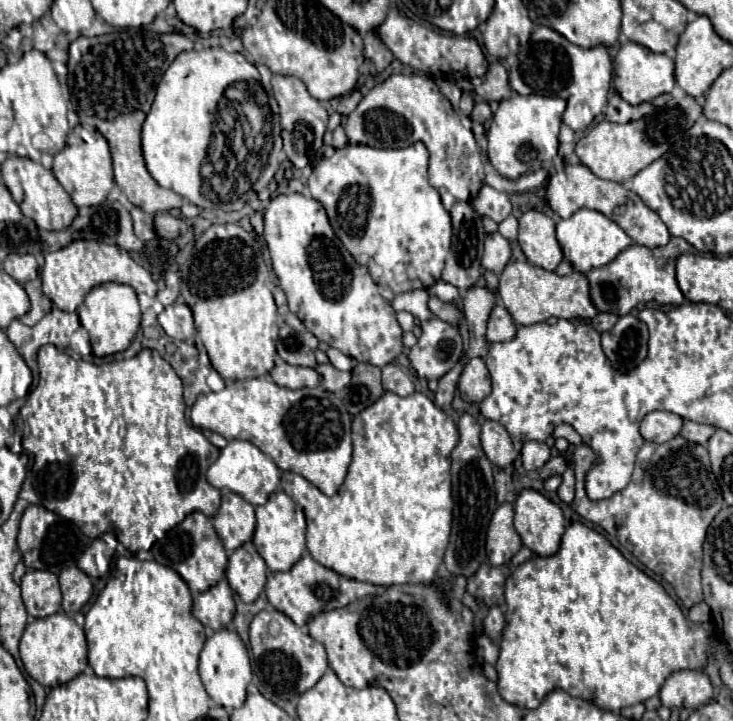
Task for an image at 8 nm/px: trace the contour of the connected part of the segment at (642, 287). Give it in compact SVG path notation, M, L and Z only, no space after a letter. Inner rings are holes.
M672 237L666 246L654 250L632 244L624 252L620 252L610 264L590 270L586 278L590 280L590 296L594 306L600 312L612 312L616 316L626 316L636 306L648 302L680 306L686 298L676 282L676 258L678 254L686 252L687 246L690 248L686 240L678 237ZM675 241L680 241L681 246L675 246Z

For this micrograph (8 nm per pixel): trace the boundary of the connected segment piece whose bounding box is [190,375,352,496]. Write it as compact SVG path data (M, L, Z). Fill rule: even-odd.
M270 375L267 378L236 380L228 382L228 386L220 392L198 396L198 400L192 406L190 418L192 424L200 430L218 432L226 440L248 440L256 444L266 456L270 456L276 462L280 470L290 470L304 476L326 496L334 496L338 492L352 460L352 438L350 438L352 416L346 412L342 400L336 394L326 392L324 388L290 390L274 384Z

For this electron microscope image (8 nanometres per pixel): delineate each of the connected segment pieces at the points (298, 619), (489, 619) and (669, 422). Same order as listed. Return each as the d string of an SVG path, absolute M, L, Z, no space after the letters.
M308 552L292 566L288 572L270 572L266 580L266 596L268 602L282 614L286 614L296 626L304 626L308 618L318 616L320 612L334 610L334 608L344 608L346 604L352 604L354 600L360 600L362 596L374 596L382 594L386 588L384 586L374 586L358 580L344 578L336 574L334 570L318 564Z
M492 606L488 612L486 612L486 618L484 618L484 634L494 642L494 644L500 644L502 640L502 630L504 630L504 614L498 606Z
M650 412L642 418L640 434L650 442L666 442L680 432L682 422L684 420L672 412Z

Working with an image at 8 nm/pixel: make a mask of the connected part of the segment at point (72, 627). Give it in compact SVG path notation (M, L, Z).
M56 612L46 618L36 618L30 622L20 638L20 658L26 672L46 688L54 688L70 682L74 676L82 674L88 666L88 648L84 630L66 612Z

